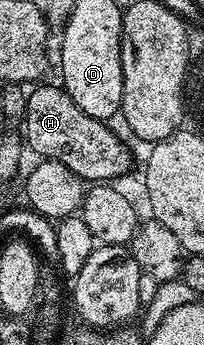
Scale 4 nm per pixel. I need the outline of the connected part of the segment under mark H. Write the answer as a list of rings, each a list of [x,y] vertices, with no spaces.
[[[38,83],[25,100],[23,140],[28,151],[30,148],[37,158],[63,162],[67,170],[86,182],[113,182],[116,176],[127,175],[133,164],[128,146],[109,129],[108,123],[83,114],[64,88],[49,83]]]

